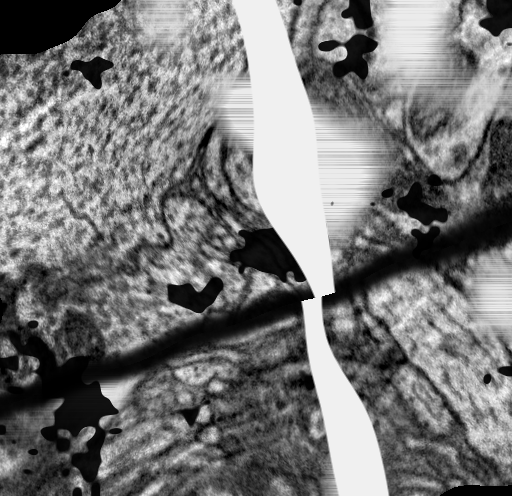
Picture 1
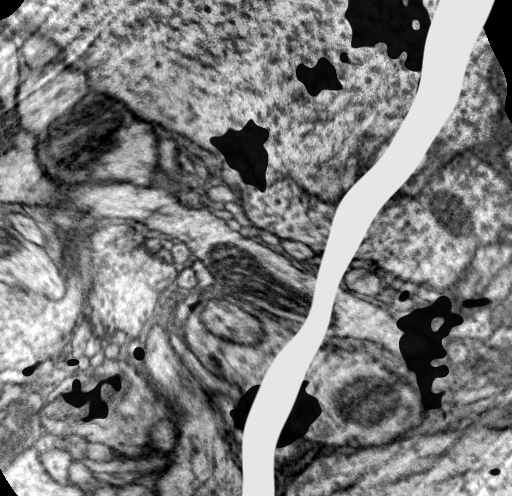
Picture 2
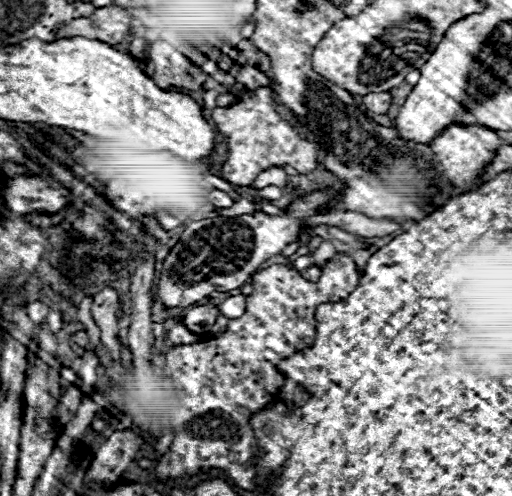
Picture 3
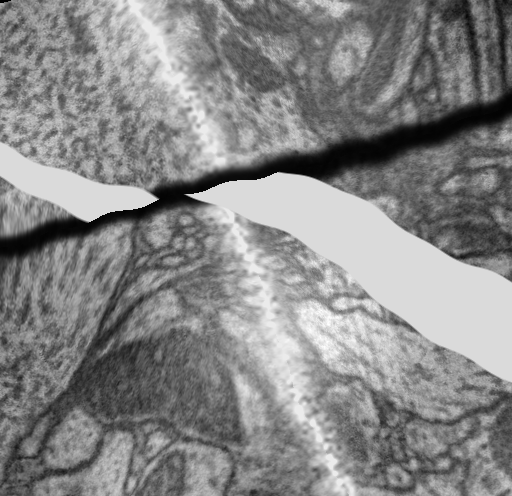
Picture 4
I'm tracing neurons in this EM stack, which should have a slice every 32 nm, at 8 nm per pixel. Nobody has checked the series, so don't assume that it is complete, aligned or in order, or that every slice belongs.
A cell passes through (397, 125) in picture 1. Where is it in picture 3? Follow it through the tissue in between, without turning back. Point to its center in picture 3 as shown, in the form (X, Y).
(379, 103)

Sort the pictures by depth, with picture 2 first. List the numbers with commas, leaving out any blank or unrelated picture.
2, 3, 4, 1

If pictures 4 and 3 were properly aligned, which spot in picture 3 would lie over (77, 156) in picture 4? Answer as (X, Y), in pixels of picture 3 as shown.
(426, 381)

